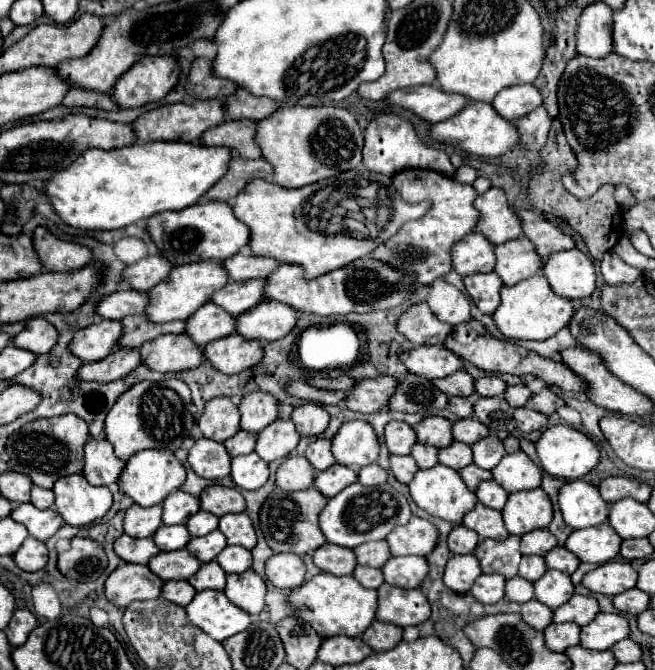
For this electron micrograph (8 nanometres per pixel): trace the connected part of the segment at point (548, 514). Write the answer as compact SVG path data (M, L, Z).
M542 489L512 493L502 509L510 535L524 535L532 529L546 529L552 521L552 503Z

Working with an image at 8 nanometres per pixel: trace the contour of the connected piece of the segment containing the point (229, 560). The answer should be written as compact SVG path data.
M228 545L224 551L216 557L220 567L230 575L230 573L244 573L246 569L252 567L252 553L240 545Z

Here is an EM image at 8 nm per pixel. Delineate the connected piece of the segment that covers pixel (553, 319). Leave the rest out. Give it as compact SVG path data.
M532 275L512 287L504 285L500 289L500 305L492 313L492 317L494 317L498 331L506 339L544 341L566 327L568 319L572 317L572 311L574 311L574 307L572 307L570 299L552 295L552 291L548 291L548 281L542 275Z

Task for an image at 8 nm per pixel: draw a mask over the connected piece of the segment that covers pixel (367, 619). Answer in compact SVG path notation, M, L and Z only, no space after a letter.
M318 573L302 587L292 591L288 601L292 607L292 615L304 619L322 637L332 637L332 635L356 637L358 633L364 633L368 625L374 621L378 607L378 593L374 589L362 587L352 575L334 577L330 573Z

